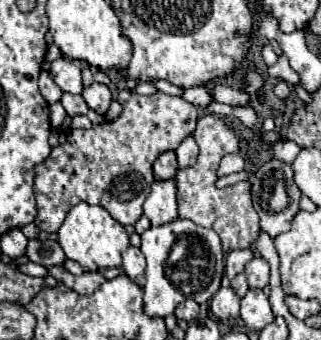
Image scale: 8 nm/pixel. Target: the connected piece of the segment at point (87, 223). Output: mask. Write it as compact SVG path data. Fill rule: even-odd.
M89 203L75 205L67 213L57 233L67 259L77 261L79 265L83 265L85 271L99 271L103 267L121 267L121 253L129 247L129 235L125 227L117 223L107 209Z

